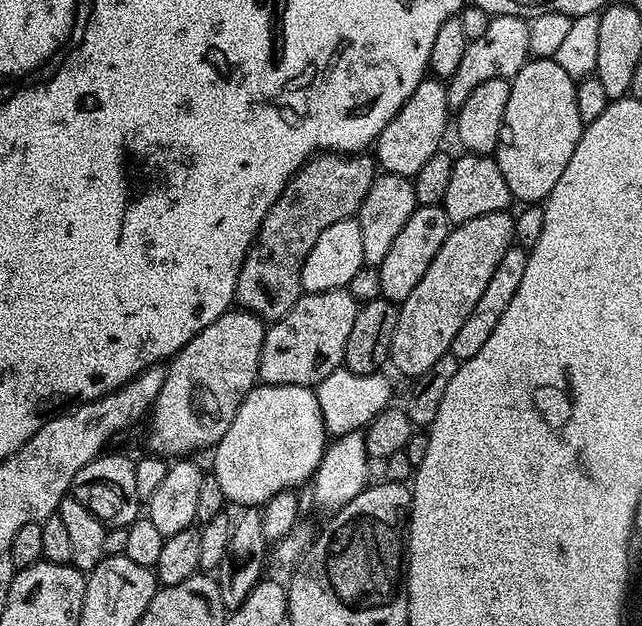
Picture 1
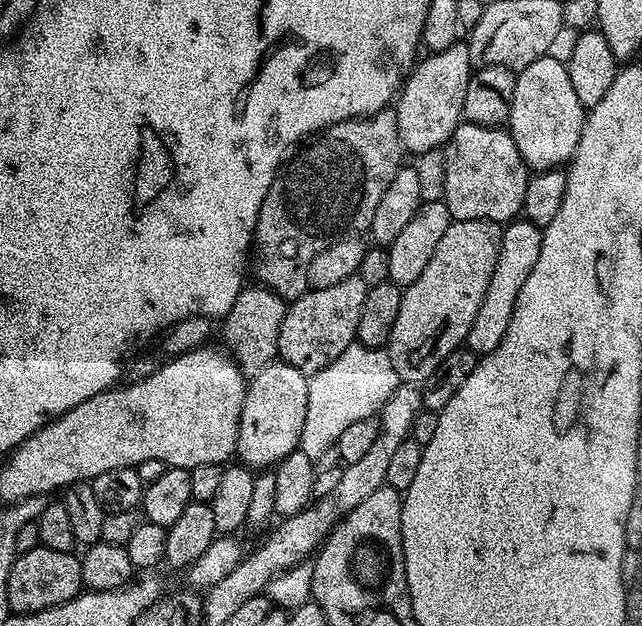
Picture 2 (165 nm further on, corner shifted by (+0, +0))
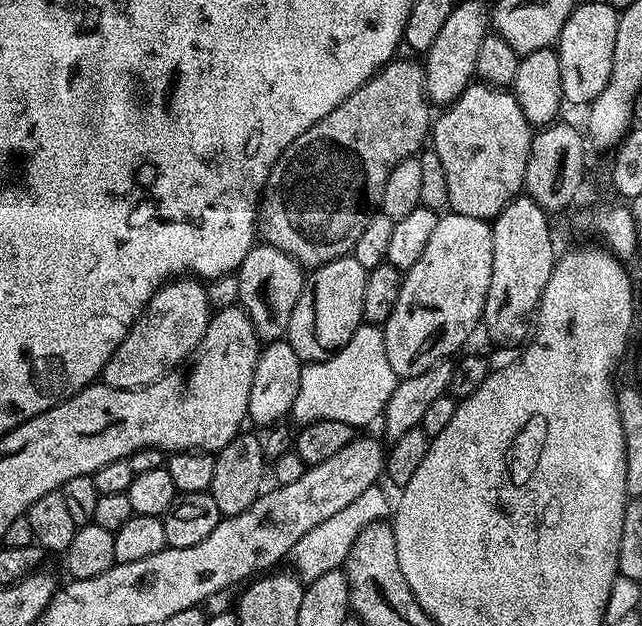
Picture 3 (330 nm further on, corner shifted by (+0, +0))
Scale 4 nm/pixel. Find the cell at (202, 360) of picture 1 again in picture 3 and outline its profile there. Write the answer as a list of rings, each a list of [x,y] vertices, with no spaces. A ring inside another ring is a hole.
[[[260,242],[249,250],[235,275],[240,291],[239,307],[250,318],[256,335],[264,342],[281,339],[290,326],[290,314],[294,314],[294,306],[298,306],[298,294],[302,294],[305,269],[282,250]]]

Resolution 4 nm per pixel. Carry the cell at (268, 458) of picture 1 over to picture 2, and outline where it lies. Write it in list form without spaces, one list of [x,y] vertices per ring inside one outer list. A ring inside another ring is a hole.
[[[273,362],[255,373],[247,381],[244,405],[240,415],[240,429],[236,439],[235,455],[239,463],[253,470],[268,470],[280,463],[290,453],[297,451],[302,434],[302,422],[306,422],[306,398],[308,397],[309,377],[302,370],[283,362]]]

